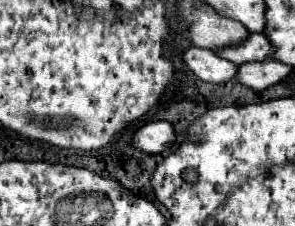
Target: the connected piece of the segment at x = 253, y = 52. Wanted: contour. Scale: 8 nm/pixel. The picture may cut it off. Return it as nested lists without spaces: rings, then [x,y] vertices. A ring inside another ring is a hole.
[[[250,34],[250,40],[246,40],[242,48],[228,48],[226,52],[218,52],[218,56],[234,60],[234,64],[238,66],[246,62],[264,62],[268,58],[274,58],[274,44],[266,34]]]

